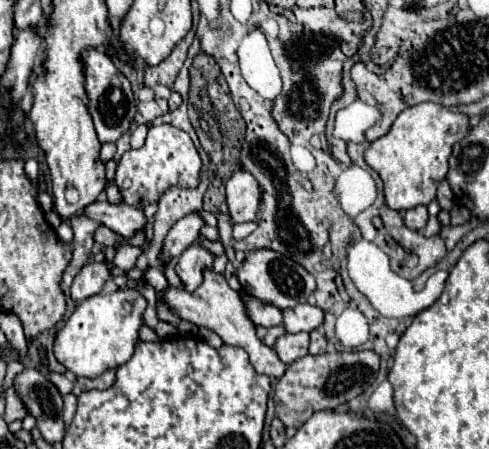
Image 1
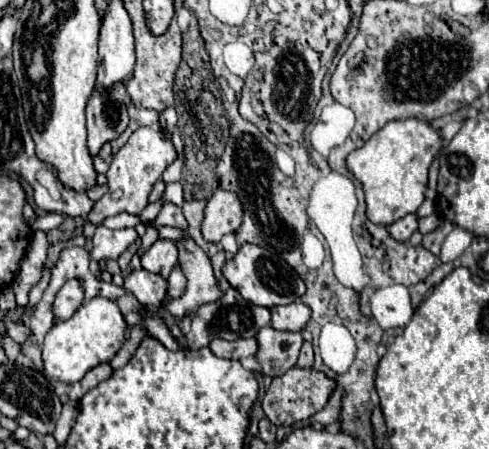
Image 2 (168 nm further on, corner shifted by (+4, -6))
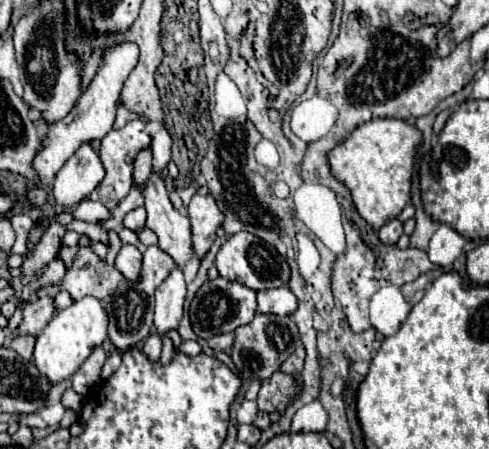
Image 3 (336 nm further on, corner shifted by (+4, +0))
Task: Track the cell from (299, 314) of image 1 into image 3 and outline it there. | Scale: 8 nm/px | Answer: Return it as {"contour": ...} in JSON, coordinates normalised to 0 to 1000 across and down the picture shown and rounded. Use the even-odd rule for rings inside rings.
{"contour":[[[589,639],[540,644],[524,653],[524,697],[560,697],[560,702],[597,702],[609,684],[605,661]]]}

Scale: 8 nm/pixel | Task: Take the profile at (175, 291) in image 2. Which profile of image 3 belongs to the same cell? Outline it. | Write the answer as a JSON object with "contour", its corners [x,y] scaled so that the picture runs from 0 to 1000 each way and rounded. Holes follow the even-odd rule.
{"contour":[[[352,599],[331,635],[319,639],[319,702],[315,728],[319,746],[339,746],[364,733],[372,710],[372,675],[380,661],[380,630],[368,599]]]}

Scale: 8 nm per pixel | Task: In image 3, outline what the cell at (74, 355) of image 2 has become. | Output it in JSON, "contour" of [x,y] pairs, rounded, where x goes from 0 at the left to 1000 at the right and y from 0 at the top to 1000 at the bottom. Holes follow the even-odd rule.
{"contour":[[[172,661],[147,675],[143,684],[119,693],[74,755],[70,773],[74,822],[82,822],[82,831],[90,831],[90,840],[98,840],[106,857],[147,840],[160,826],[160,817],[180,800],[188,777],[209,768],[209,759],[221,751],[217,728],[221,728],[221,702],[209,688],[204,670],[192,661]]]}

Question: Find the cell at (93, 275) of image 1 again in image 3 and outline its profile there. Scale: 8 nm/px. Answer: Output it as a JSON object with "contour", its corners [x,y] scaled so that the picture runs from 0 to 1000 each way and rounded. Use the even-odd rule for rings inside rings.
{"contour":[[[82,661],[78,670],[61,675],[49,684],[49,710],[41,715],[41,724],[33,733],[25,733],[29,751],[45,751],[45,746],[78,746],[94,719],[106,710],[110,702],[110,661]]]}

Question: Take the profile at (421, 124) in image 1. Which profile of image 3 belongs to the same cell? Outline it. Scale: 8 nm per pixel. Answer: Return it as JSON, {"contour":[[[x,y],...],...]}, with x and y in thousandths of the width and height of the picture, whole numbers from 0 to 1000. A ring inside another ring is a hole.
{"contour":[[[761,265],[728,283],[679,341],[671,367],[679,390],[703,408],[720,434],[728,470],[761,510],[810,488],[838,448],[838,394],[847,372],[851,327],[863,318],[863,296],[822,265]]]}

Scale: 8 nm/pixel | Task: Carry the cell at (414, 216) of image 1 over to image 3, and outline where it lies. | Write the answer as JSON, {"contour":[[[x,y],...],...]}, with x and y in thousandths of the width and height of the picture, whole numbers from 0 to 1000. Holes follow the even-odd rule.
{"contour":[[[814,488],[789,497],[789,501],[781,501],[781,506],[773,510],[773,532],[777,532],[785,546],[806,546],[806,541],[818,532],[818,523],[822,523],[822,497],[818,497]]]}

